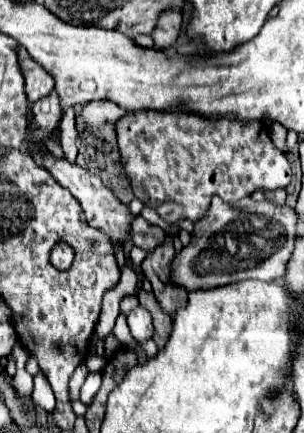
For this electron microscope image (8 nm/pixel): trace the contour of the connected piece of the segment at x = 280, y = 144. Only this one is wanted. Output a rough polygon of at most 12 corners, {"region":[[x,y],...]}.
{"region":[[272,123],[272,143],[286,153],[286,127]]}

